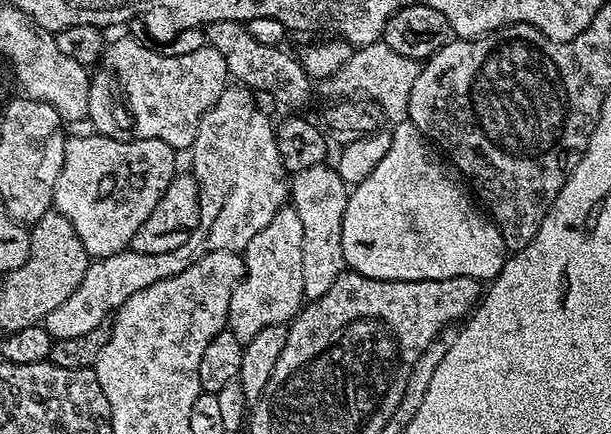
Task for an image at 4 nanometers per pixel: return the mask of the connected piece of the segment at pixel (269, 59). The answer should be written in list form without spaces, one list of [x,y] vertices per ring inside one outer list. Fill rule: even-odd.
[[[224,19],[222,22],[214,22],[205,30],[207,44],[216,48],[225,56],[229,76],[239,84],[247,87],[252,92],[271,93],[277,106],[300,107],[310,97],[309,79],[301,60],[296,60],[281,46],[263,45],[250,36],[247,26],[239,20]]]

